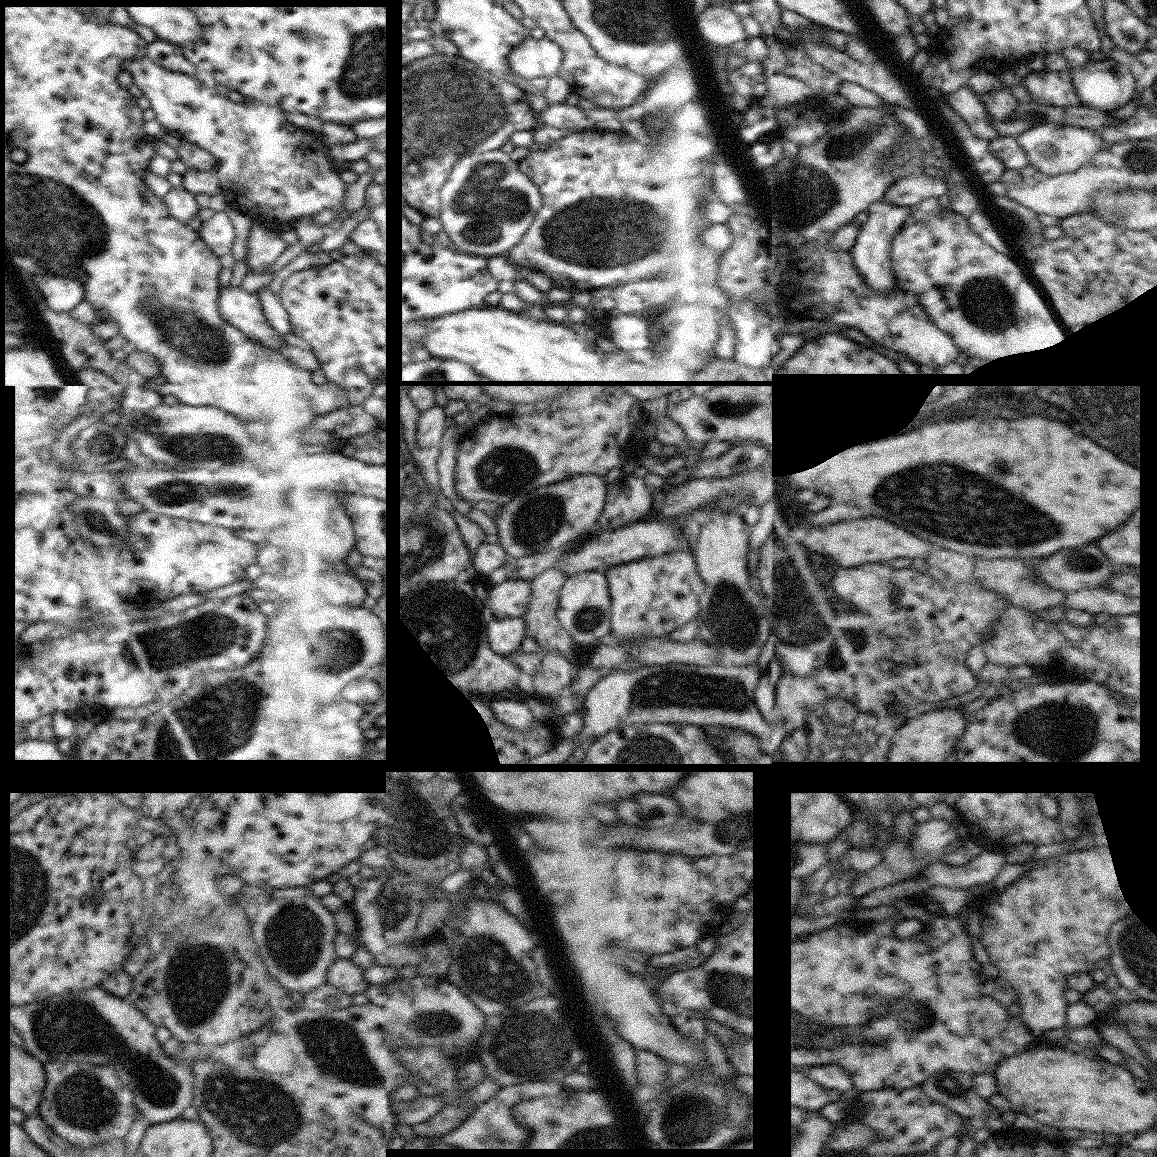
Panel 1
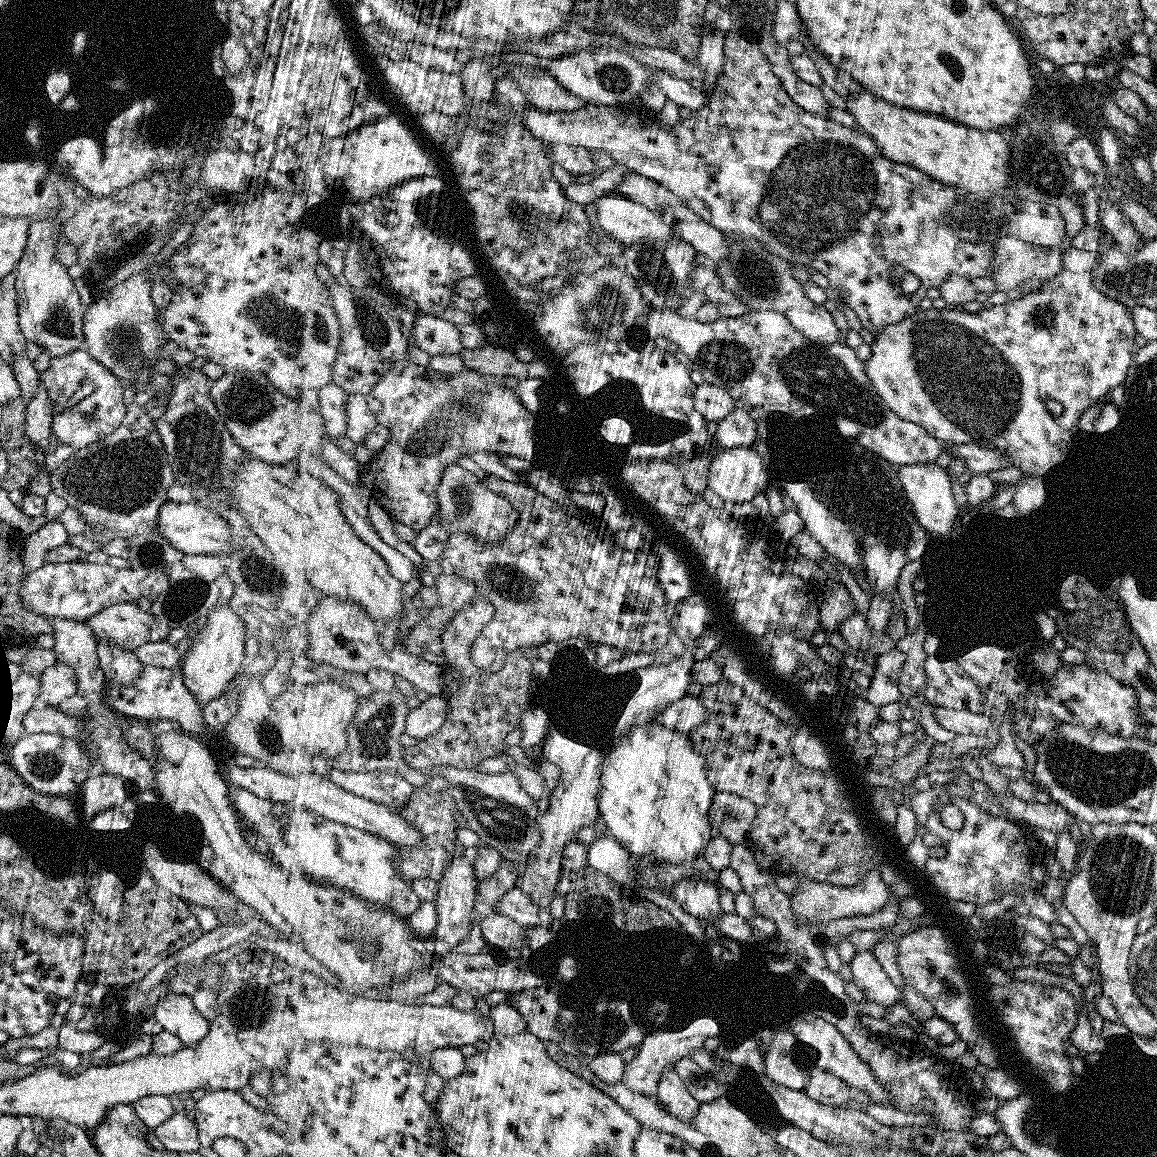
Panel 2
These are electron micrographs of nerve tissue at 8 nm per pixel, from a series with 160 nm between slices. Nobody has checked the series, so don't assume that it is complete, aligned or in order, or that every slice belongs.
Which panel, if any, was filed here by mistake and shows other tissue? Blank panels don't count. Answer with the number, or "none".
none

